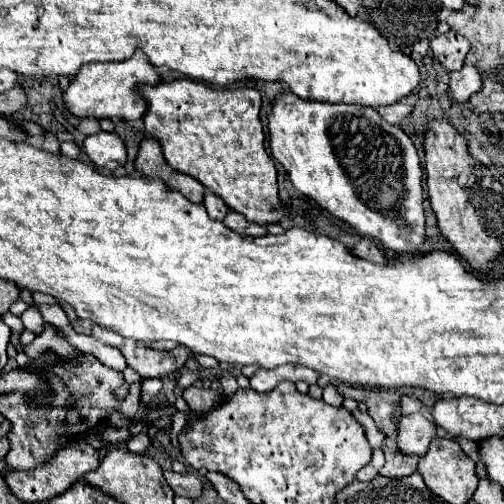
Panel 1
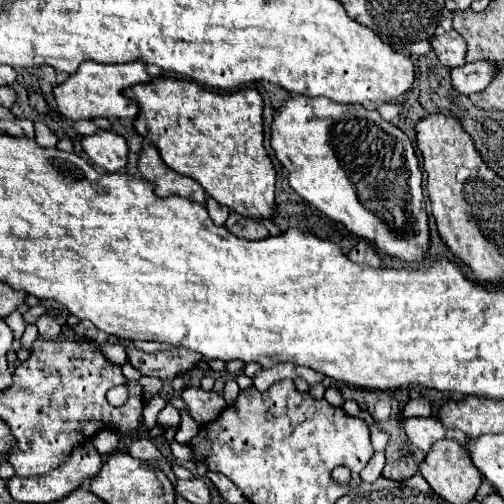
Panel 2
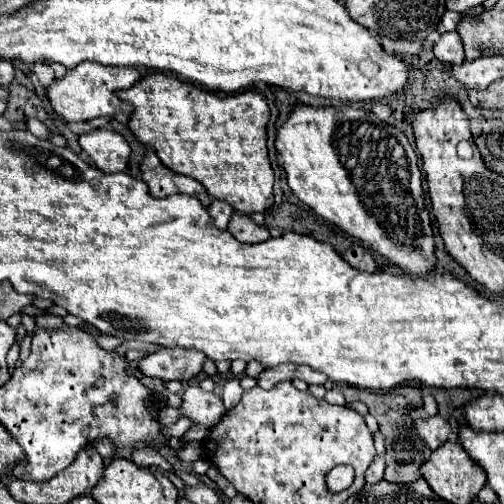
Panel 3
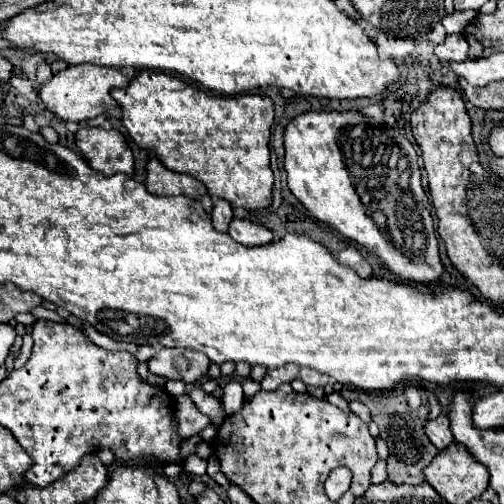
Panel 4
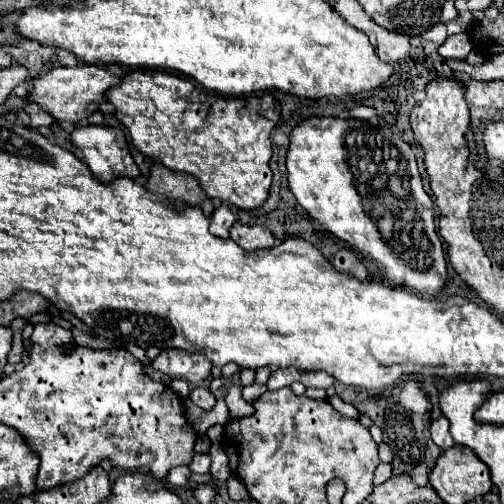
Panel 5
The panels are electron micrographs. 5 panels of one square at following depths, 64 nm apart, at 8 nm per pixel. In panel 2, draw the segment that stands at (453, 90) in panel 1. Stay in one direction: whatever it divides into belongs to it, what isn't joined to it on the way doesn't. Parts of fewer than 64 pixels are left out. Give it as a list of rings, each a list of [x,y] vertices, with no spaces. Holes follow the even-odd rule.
[[[478,60],[472,64],[464,64],[460,68],[452,68],[452,84],[460,94],[482,92],[492,78],[498,74],[498,66],[490,60]]]

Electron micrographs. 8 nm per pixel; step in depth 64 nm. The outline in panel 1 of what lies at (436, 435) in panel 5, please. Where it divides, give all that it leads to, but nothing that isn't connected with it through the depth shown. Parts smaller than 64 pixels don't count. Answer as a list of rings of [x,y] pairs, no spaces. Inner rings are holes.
[[[422,412],[402,416],[398,424],[398,448],[404,454],[424,456],[428,444],[436,438],[436,424],[428,420]]]

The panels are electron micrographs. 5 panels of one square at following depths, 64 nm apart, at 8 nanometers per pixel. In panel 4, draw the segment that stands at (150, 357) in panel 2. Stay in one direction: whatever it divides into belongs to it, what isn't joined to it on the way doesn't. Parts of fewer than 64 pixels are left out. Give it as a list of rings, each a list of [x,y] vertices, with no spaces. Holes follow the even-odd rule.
[[[162,348],[152,360],[148,360],[148,368],[152,374],[158,376],[166,376],[170,378],[170,370],[172,370],[172,358],[180,356],[180,348]],[[186,350],[184,356],[190,360],[190,368],[182,376],[178,376],[178,378],[182,378],[182,382],[192,384],[192,382],[198,382],[200,378],[204,378],[208,374],[210,360],[202,352],[190,352],[190,350]]]

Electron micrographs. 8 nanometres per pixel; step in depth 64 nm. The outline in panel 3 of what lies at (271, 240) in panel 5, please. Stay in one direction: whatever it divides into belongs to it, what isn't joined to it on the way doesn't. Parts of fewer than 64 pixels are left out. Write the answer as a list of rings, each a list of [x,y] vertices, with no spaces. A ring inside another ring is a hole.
[[[238,212],[232,214],[230,224],[228,224],[228,232],[238,240],[238,242],[266,242],[270,238],[270,232],[264,226],[258,226],[256,222],[252,222],[248,216],[242,216]]]

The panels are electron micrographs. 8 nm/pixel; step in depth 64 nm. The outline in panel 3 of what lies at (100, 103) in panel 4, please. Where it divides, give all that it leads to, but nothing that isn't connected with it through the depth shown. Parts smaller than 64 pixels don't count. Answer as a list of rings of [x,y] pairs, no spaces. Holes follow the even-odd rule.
[[[84,62],[76,68],[68,70],[64,78],[56,78],[48,88],[46,96],[52,108],[66,120],[66,122],[86,122],[98,116],[112,118],[118,112],[132,112],[132,106],[122,102],[114,96],[116,90],[130,88],[136,80],[140,80],[138,68],[122,68],[122,66],[102,66],[96,62]]]

